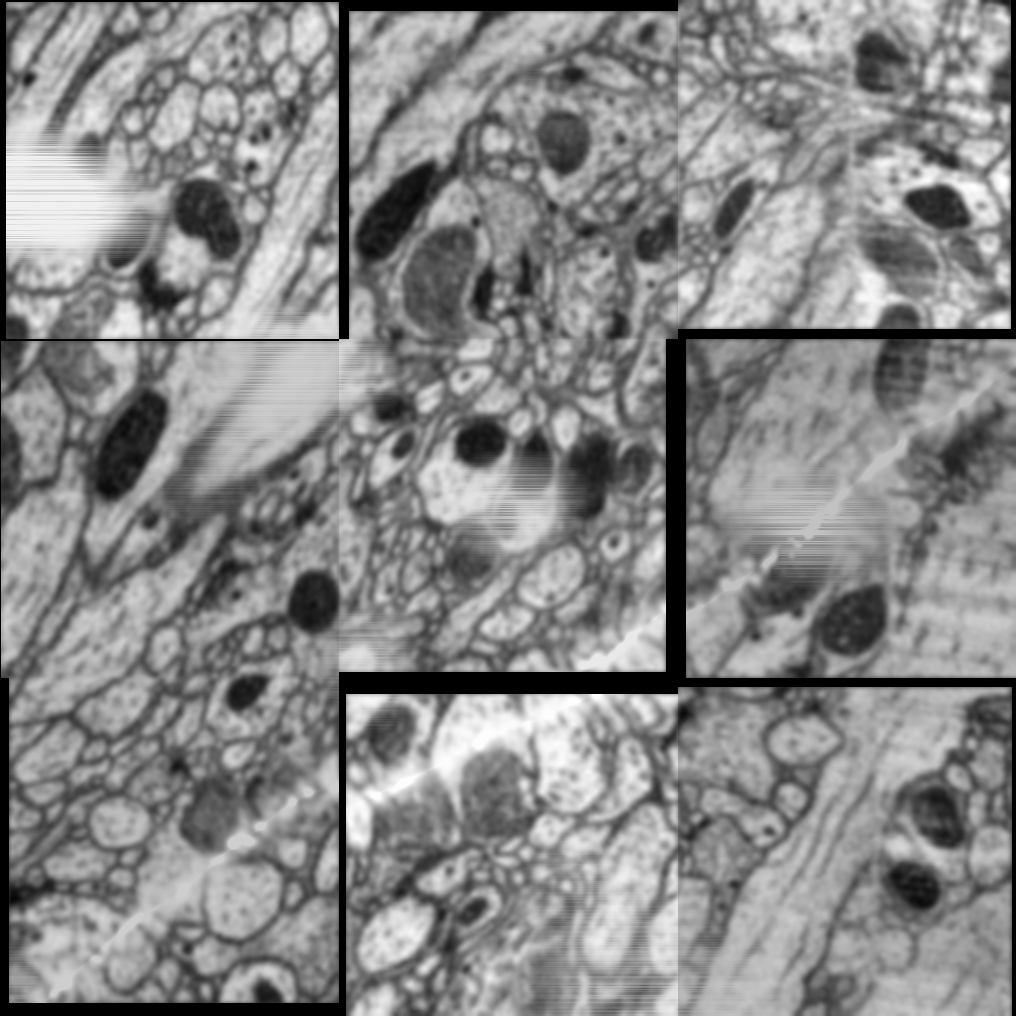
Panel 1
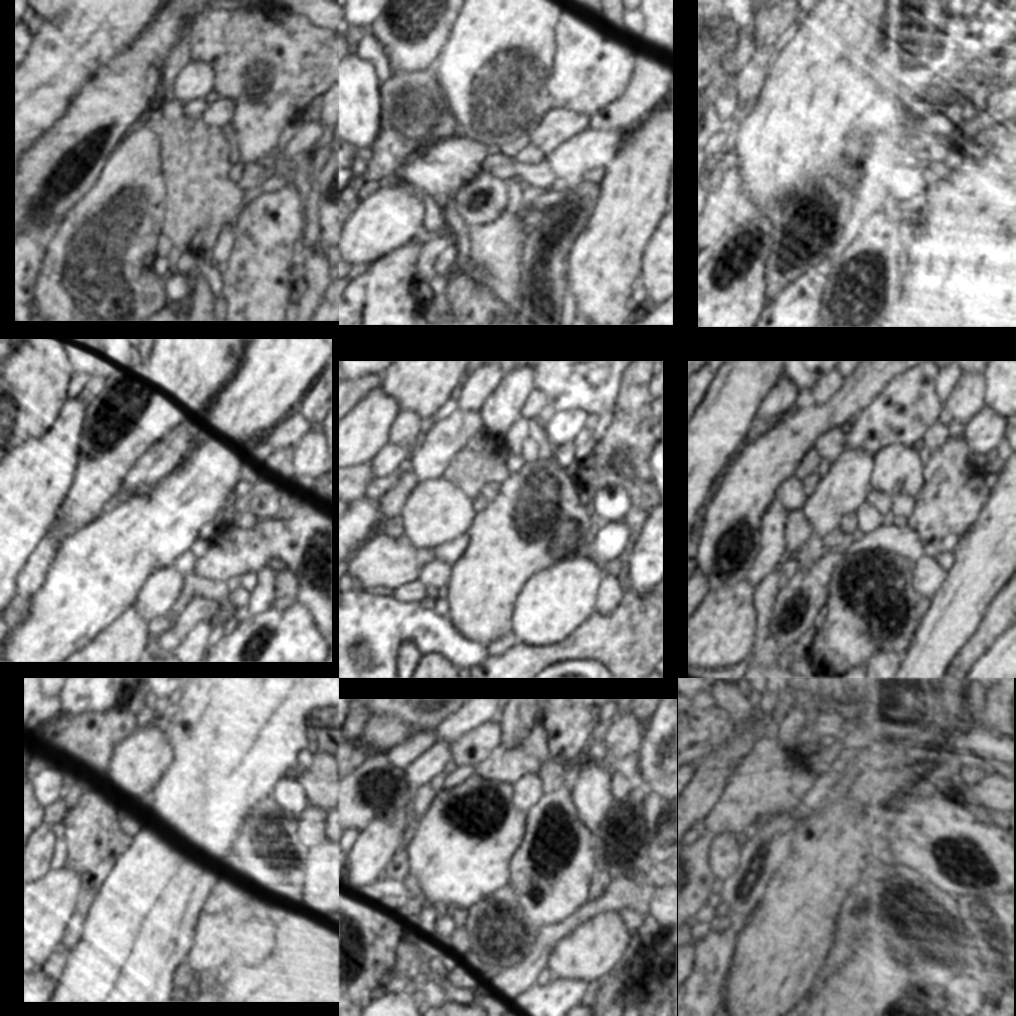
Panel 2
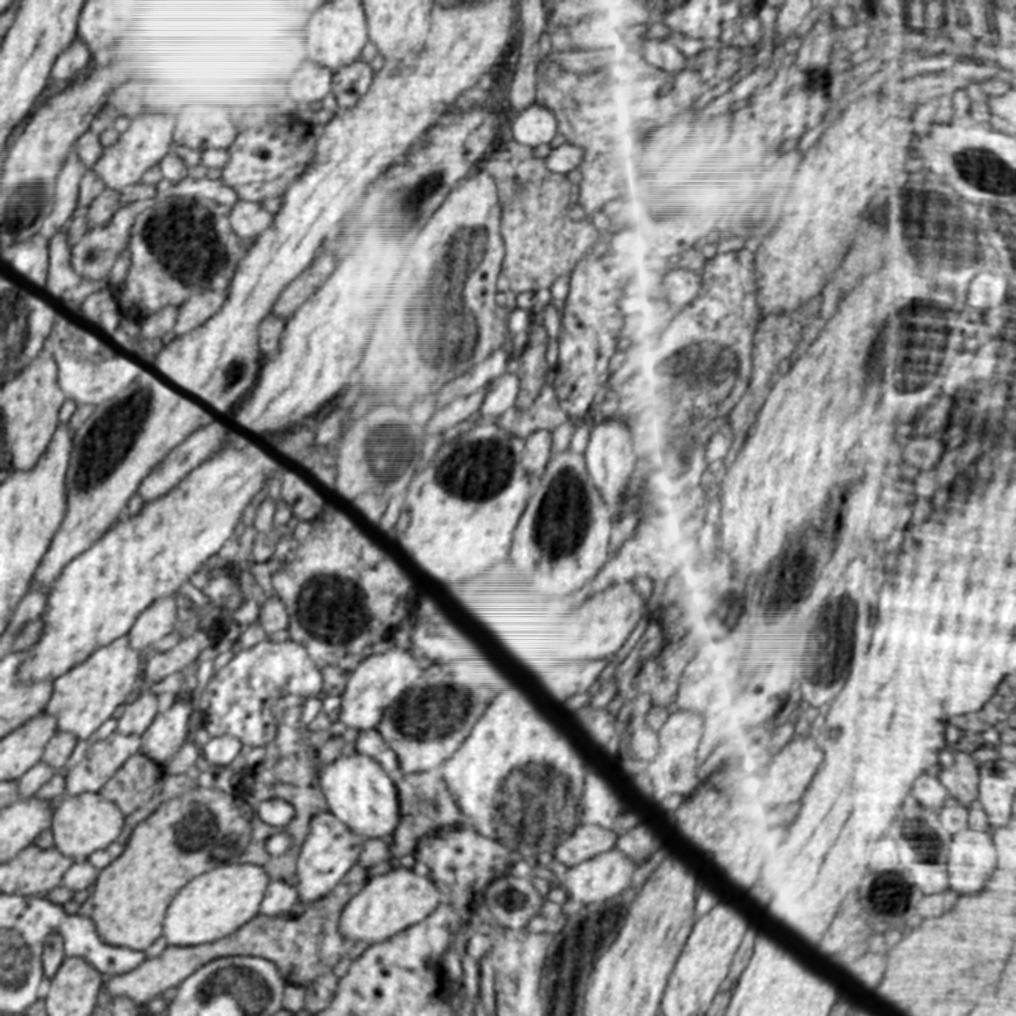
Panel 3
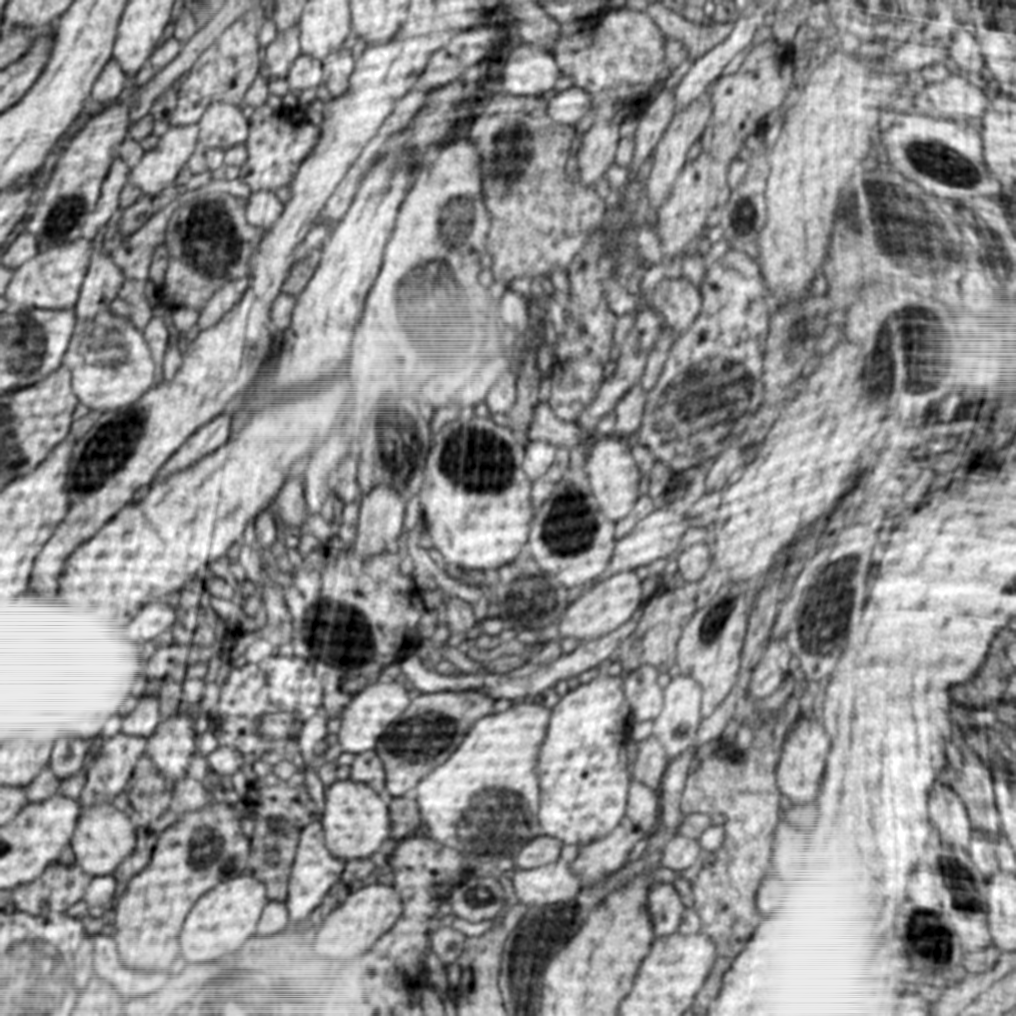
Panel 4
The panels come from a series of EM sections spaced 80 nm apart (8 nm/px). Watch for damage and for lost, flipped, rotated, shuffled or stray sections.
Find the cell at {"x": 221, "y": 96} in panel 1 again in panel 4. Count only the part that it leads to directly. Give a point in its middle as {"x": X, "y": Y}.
{"x": 222, "y": 126}

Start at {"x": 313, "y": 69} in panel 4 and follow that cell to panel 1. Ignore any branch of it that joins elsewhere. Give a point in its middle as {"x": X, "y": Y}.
{"x": 288, "y": 77}

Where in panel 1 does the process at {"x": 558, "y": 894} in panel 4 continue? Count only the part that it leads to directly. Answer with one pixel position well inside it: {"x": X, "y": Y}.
{"x": 587, "y": 841}

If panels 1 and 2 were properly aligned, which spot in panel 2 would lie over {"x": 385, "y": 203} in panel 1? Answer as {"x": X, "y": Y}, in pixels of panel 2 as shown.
{"x": 60, "y": 162}

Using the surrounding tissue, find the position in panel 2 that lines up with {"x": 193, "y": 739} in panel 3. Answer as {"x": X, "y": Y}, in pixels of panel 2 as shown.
{"x": 535, "y": 419}

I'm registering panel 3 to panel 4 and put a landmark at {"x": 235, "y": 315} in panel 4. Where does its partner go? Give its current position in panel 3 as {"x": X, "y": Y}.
{"x": 219, "y": 332}

